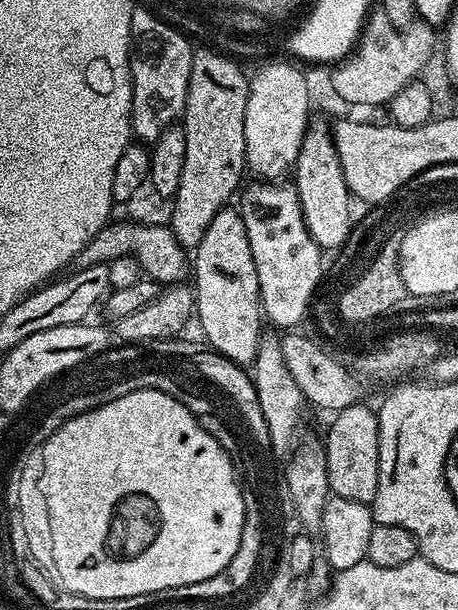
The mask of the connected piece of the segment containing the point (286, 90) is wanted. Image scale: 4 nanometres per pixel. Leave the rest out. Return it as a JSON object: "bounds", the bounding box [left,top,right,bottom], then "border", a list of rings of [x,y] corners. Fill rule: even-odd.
{"bounds":[244,60,309,180],"border":[[[282,60],[262,65],[251,75],[248,103],[245,107],[244,140],[249,173],[262,180],[278,180],[293,169],[299,156],[303,135],[309,125],[305,71]]]}

